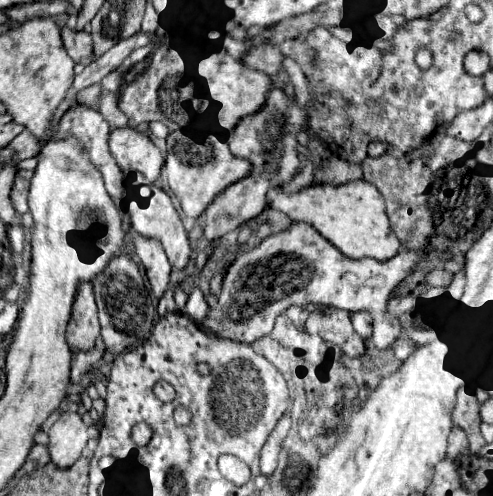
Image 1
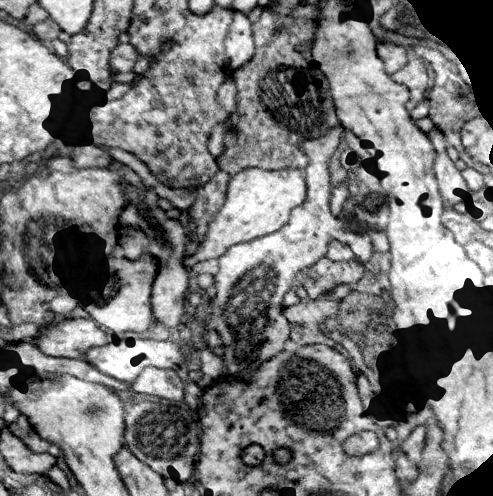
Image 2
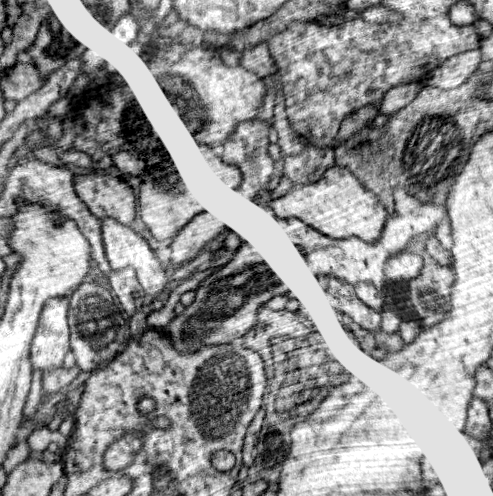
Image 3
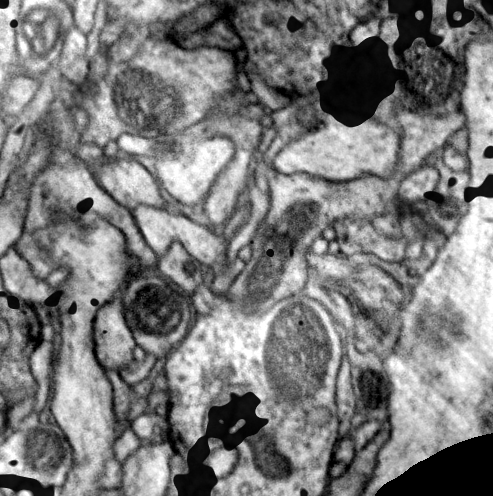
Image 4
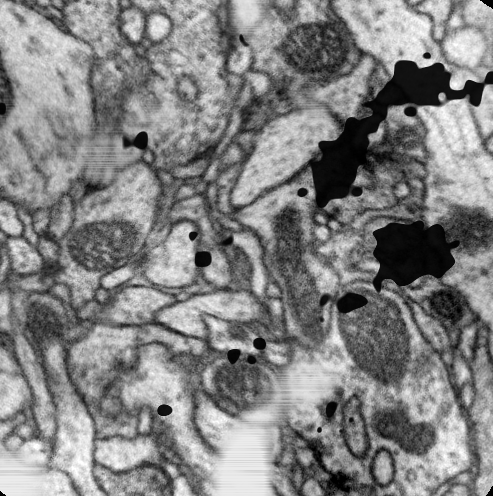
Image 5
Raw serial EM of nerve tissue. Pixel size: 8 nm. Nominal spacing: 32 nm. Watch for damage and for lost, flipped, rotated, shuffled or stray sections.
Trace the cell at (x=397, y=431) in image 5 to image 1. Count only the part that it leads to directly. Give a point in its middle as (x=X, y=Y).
(x=178, y=492)

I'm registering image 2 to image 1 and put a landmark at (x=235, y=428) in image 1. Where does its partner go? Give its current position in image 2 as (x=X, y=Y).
(x=330, y=417)

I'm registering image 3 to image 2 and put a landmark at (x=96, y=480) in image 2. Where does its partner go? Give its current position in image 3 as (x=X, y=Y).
(x=20, y=306)

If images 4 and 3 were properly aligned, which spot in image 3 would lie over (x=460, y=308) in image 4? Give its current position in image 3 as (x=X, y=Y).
(x=384, y=413)

